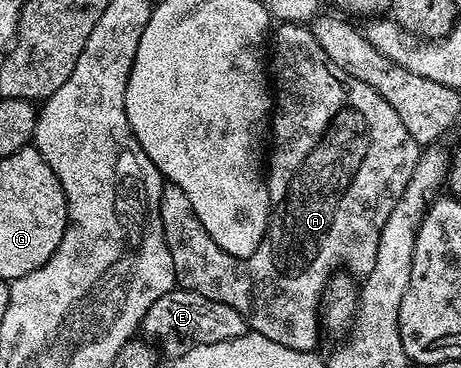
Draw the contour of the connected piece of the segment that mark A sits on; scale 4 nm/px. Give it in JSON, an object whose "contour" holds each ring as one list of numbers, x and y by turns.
{"contour":[[285,22,276,25,273,30,273,42,275,38,275,55,270,55,269,66,273,71,273,121,269,126,269,134,273,141,269,146,269,161,265,166,267,187,269,188,269,200,271,201,271,219,267,221,267,231,253,256,231,259,223,249,205,232,201,220,197,220,197,212,193,212,193,204,189,204,189,196,181,192,179,186,164,185,161,196,161,224,165,244,173,256,173,268,175,269,176,283,184,290,192,290,209,300,217,300,221,304,229,304,229,308,237,308,241,316,247,321,248,327,254,333,265,336,265,340,273,340,273,344,285,344,285,348,294,350,316,349,321,335,321,307,323,296,327,293,327,284,331,281,331,275,340,268,346,268,352,275,366,276,373,272,373,264,377,264,377,244,381,240,381,228,385,228,385,222,389,220,389,214,393,208,397,208,397,200,405,192,409,184,409,176,413,176,413,168,417,168,417,160,421,153,419,143,405,132,405,124,401,124,401,116,385,104,385,100,369,84,349,76,349,72,341,72,329,56,325,56,325,48,317,42,317,36,306,25,294,22]]}

